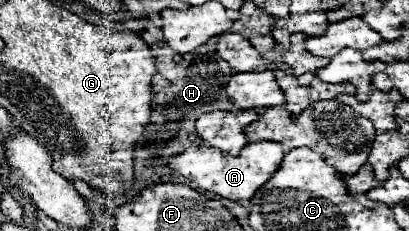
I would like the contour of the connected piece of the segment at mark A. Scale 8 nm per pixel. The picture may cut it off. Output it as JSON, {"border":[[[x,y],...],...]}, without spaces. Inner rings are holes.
{"border":[[[272,141],[250,143],[244,147],[244,151],[238,157],[230,157],[220,149],[212,149],[212,147],[194,147],[190,151],[184,151],[182,155],[170,157],[168,165],[170,169],[188,177],[190,181],[196,181],[202,191],[220,195],[230,201],[242,201],[242,199],[252,199],[254,193],[278,171],[284,153],[286,153],[284,147]]]}

